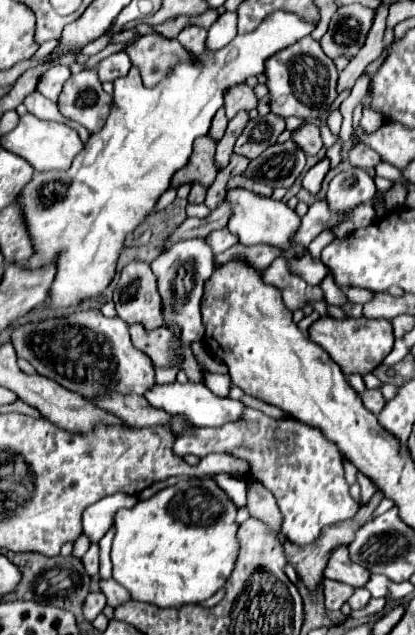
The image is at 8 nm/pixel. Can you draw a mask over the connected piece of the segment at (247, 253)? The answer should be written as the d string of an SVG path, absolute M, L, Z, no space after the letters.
M236 244L234 248L218 254L216 256L216 264L226 262L226 260L232 260L232 258L240 258L240 260L250 260L250 264L254 264L260 270L264 270L280 254L282 254L282 248L274 248L274 246L270 248L268 244L258 244L258 246L242 246L242 244Z

